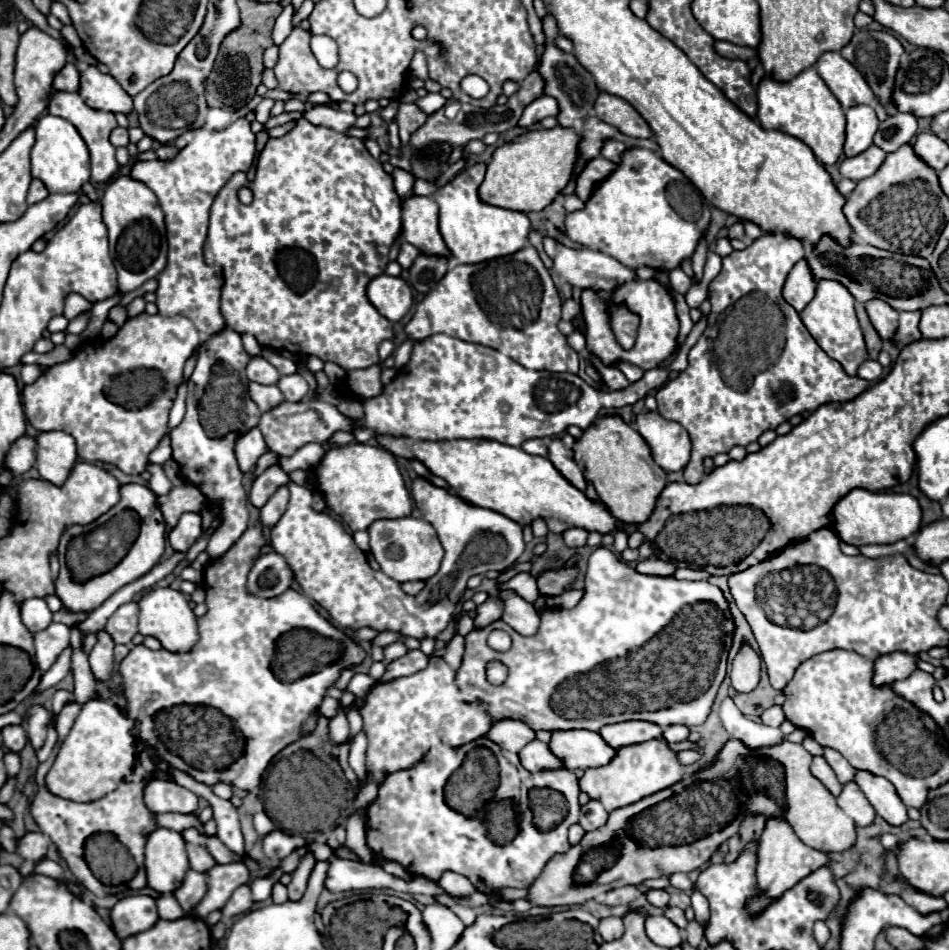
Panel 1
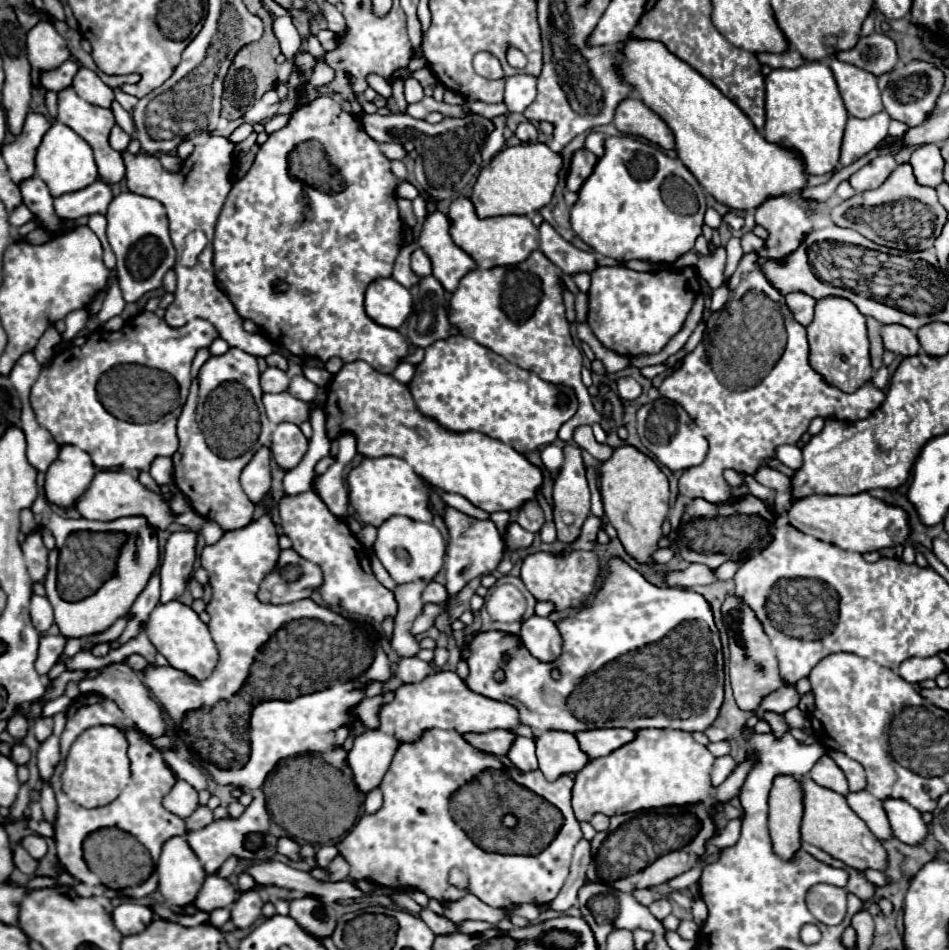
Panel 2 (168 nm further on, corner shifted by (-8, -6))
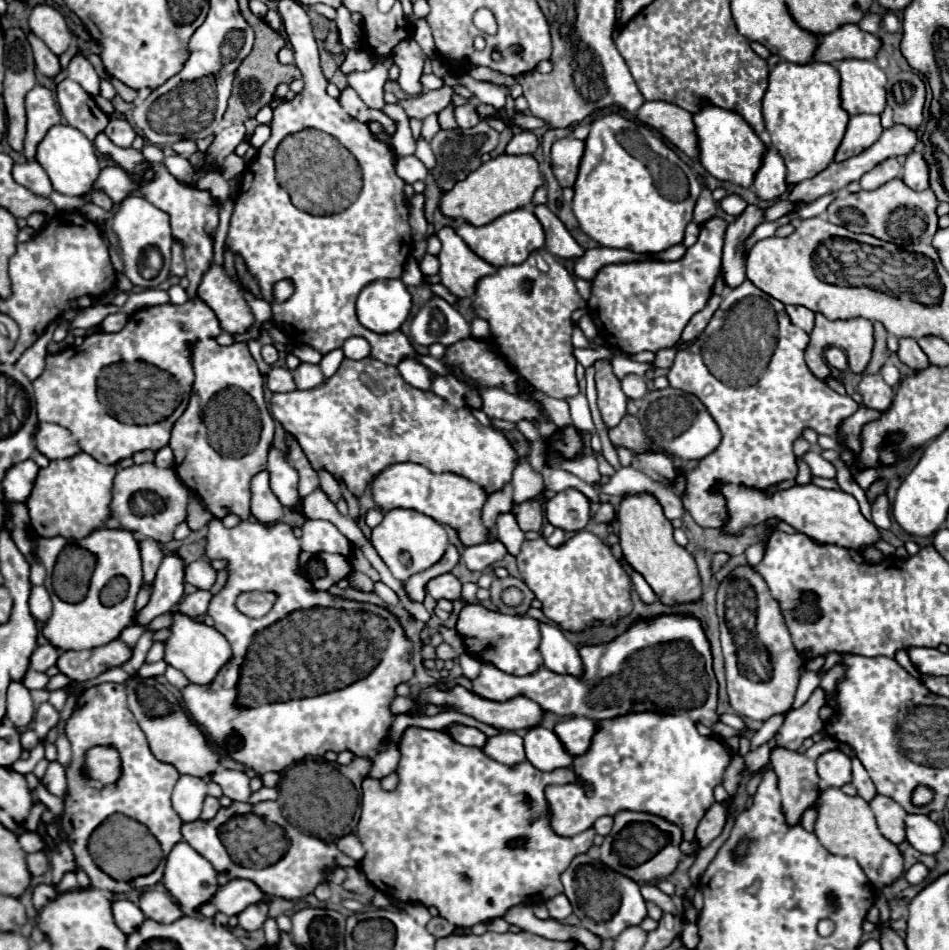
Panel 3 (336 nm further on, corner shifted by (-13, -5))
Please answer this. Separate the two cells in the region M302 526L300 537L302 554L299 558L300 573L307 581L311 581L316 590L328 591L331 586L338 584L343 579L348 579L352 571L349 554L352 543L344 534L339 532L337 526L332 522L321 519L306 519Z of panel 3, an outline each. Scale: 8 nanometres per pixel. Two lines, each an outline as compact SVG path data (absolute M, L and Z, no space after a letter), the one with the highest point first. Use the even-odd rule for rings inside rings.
M306 519L300 537L302 551L317 553L337 553L349 557L352 543L339 532L332 522L321 519Z
M302 551L299 558L300 573L311 581L316 590L328 591L331 586L348 579L352 571L348 557L337 553L317 553Z

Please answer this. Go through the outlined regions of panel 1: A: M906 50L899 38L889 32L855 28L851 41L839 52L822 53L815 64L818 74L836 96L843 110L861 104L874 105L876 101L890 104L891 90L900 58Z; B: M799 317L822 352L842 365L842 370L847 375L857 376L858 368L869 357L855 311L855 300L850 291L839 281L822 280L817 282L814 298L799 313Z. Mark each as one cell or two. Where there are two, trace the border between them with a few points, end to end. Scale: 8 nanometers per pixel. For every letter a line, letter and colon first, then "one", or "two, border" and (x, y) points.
A: two, border (839, 51), (865, 78), (876, 100)
B: one

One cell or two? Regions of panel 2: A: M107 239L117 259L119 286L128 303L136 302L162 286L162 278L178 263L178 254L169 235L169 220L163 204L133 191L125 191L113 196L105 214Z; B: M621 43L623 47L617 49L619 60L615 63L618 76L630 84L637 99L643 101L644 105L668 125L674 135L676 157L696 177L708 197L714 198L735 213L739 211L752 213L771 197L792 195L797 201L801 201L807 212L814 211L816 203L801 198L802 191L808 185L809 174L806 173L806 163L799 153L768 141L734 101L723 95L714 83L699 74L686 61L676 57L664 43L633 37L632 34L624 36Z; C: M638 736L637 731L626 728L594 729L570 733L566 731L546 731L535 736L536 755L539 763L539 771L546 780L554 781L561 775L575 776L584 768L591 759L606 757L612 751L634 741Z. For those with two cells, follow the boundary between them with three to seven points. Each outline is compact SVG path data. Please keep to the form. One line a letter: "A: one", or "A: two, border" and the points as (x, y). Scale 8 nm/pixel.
A: one
B: one
C: two, border (575, 734), (579, 746), (591, 758)

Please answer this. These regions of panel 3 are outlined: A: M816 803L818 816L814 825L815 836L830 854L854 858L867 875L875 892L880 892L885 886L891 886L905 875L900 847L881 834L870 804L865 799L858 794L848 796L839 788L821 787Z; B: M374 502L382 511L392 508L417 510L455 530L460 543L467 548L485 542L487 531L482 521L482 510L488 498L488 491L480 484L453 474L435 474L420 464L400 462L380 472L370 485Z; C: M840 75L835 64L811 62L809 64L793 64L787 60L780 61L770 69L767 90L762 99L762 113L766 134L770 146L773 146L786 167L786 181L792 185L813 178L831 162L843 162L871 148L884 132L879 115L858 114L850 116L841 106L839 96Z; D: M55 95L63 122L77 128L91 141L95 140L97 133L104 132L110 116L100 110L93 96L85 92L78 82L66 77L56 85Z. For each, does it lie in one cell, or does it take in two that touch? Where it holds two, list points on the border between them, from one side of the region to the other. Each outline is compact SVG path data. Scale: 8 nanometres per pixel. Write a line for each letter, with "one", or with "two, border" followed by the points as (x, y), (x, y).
A: one
B: one
C: two, border (850, 116), (842, 138), (834, 151), (834, 160)
D: one

